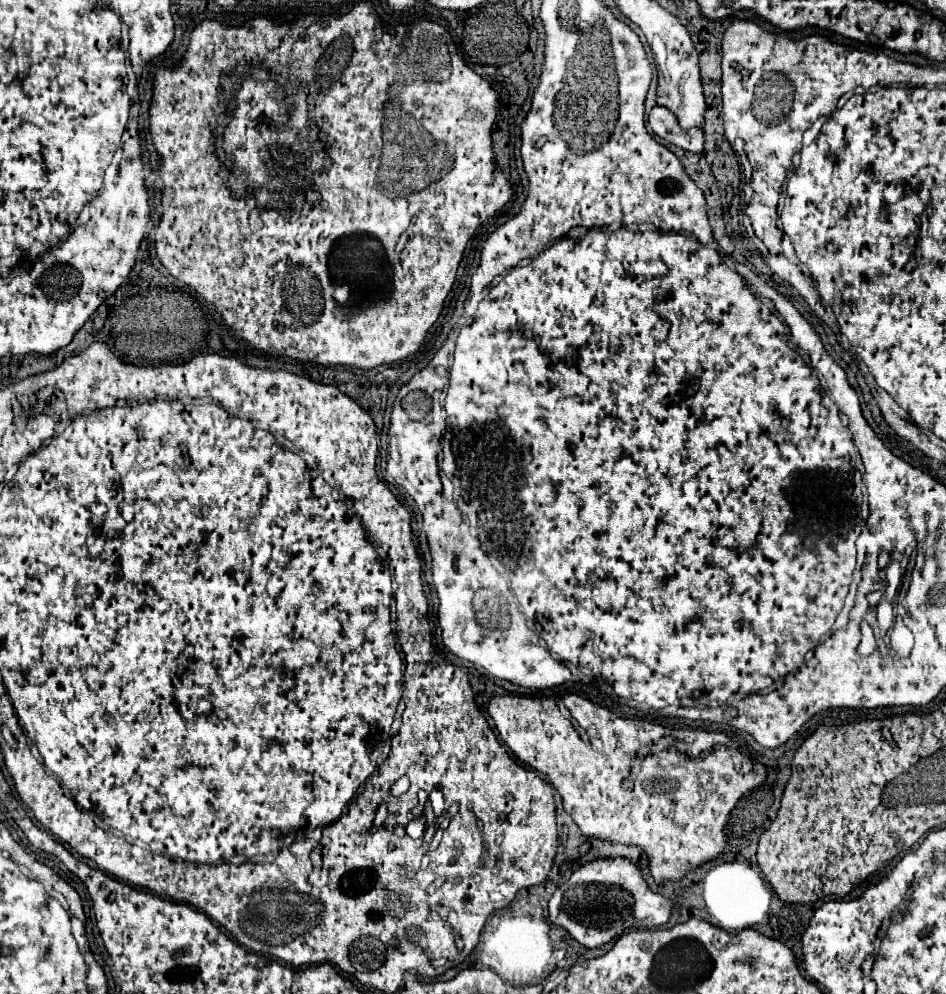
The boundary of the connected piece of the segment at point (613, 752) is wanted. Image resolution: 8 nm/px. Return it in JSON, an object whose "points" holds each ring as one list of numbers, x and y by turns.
{"points":[[566,694,566,696,554,696,554,698,542,698,532,696,492,696,488,700,488,714,492,716,502,740,506,746,528,766,532,766,536,772,542,772,548,776,550,784,558,790,558,794,564,800,564,810,572,816,572,820,578,824,584,836,594,836,600,840,608,840,614,844,626,844,626,846,636,846,648,860,648,870,652,880,662,886,664,882,680,882,686,878,686,874,698,870,700,866,716,860,724,848,728,846,728,836,726,836,726,826,730,822,730,812,736,808,738,800,764,784,766,780,766,768,762,764,754,764,746,754,742,754,738,748,724,748,724,734,716,732,704,732,699,728,679,728,662,730,662,726,652,724,648,720,628,720,612,714,610,710,592,704,590,700,578,696,578,694]]}

